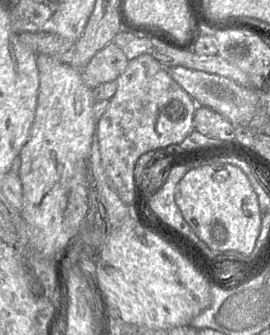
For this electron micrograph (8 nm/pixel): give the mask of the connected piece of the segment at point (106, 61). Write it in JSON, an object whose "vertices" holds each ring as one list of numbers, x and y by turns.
{"vertices":[[113,42,98,51,81,71,83,82,90,89,110,81,115,81,127,68,129,60]]}

